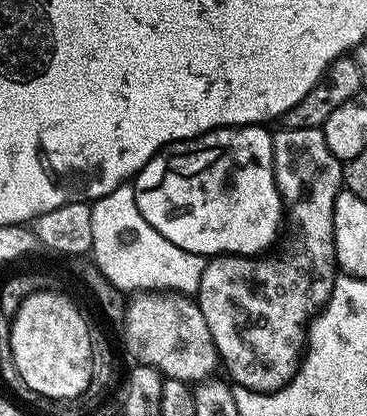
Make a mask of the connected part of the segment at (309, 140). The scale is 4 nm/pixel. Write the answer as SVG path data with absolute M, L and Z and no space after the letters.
M279 128L279 131L276 129L272 133L271 143L279 199L286 221L291 221L292 228L299 233L299 246L307 257L307 271L304 274L283 274L282 268L275 266L274 260L266 256L256 260L251 256L220 254L207 258L197 295L201 316L205 316L205 324L209 324L222 369L227 369L226 377L235 386L244 386L253 393L265 394L289 384L298 372L307 344L308 327L333 292L337 277L333 204L343 186L343 163L333 156L333 152L329 152L329 144L325 144L322 129Z

